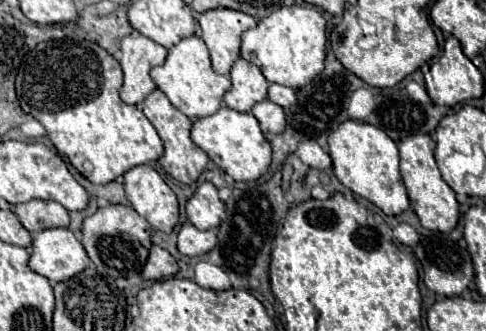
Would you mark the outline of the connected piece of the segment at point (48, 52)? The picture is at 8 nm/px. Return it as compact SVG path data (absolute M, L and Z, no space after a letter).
M51 40L37 44L21 62L17 70L17 96L23 112L37 118L57 152L65 154L69 162L91 182L107 184L127 170L159 160L163 154L163 142L137 106L127 106L119 98L119 88L123 84L123 72L119 62L95 42L75 42L75 40Z

